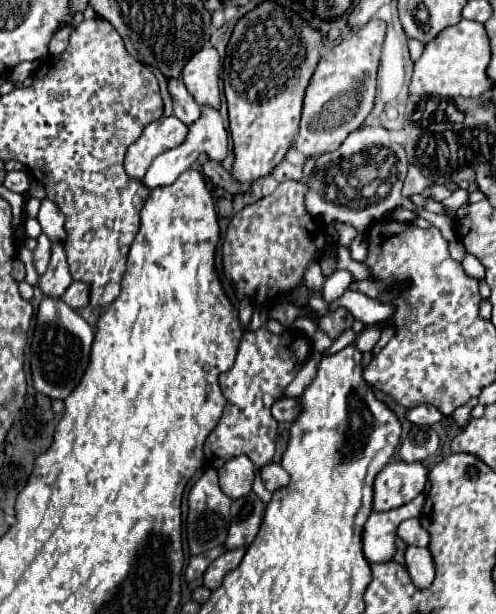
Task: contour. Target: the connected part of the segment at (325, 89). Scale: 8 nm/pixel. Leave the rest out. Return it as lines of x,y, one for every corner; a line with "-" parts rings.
371,18
361,30
353,32
347,40
337,44
329,54
319,60
303,102
301,130
297,138
299,152
303,152
305,156
333,152
353,130
363,124
367,114
373,110
375,76
379,68
385,32
387,22

